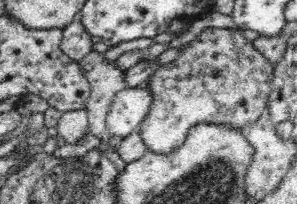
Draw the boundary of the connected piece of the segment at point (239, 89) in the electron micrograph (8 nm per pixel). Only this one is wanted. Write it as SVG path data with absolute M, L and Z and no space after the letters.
M205 28L199 37L197 36L191 43L179 49L175 60L160 66L146 82L149 92L153 94L153 104L149 114L138 127L138 131L145 142L147 151L159 154L172 152L185 141L190 127L205 122L247 129L252 125L249 121L257 121L267 109L273 77L273 62L257 51L257 48L243 36L239 28Z

